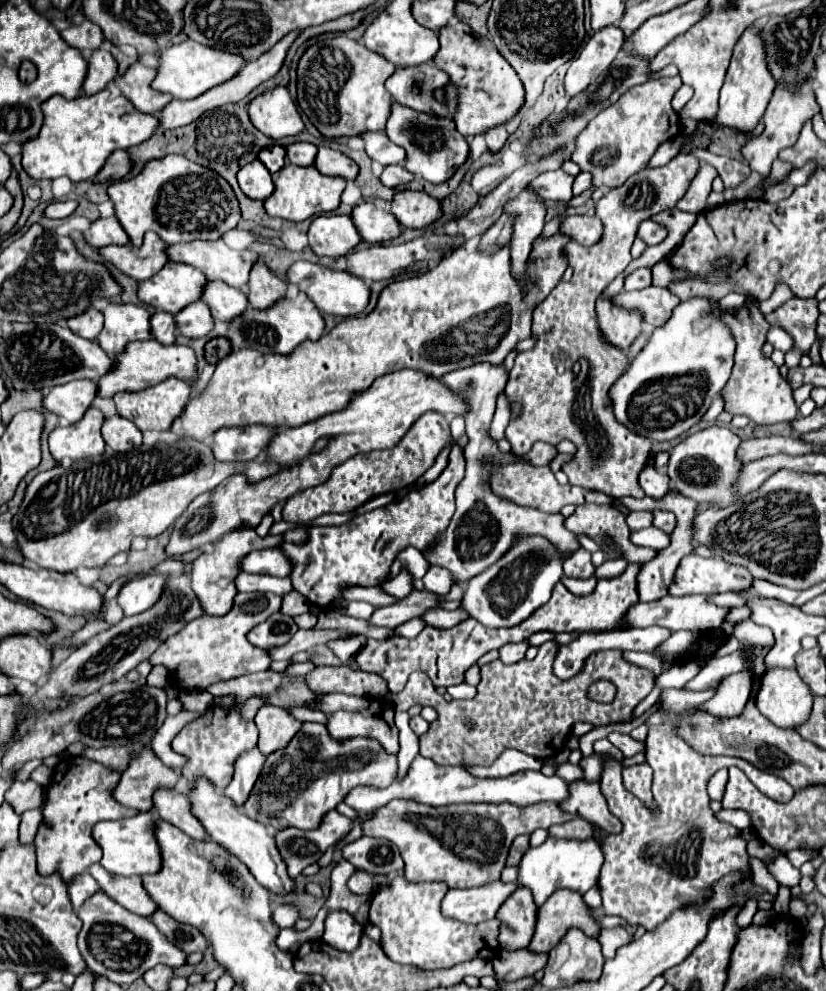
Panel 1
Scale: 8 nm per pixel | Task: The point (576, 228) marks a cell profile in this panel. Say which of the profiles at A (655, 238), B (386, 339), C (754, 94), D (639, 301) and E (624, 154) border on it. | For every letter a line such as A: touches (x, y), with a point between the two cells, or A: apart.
A: apart
B: touches (565, 235)
C: apart
D: apart
E: apart

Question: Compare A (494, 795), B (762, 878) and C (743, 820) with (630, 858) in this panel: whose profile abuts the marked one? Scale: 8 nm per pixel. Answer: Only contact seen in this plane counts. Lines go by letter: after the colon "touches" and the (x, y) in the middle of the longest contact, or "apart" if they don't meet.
A: apart
B: touches (750, 865)
C: touches (728, 822)

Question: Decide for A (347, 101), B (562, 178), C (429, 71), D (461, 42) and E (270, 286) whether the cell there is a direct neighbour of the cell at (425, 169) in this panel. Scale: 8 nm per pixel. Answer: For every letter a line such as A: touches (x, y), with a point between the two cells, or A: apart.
A: touches (388, 117)
B: apart
C: touches (421, 111)
D: touches (457, 130)
E: apart

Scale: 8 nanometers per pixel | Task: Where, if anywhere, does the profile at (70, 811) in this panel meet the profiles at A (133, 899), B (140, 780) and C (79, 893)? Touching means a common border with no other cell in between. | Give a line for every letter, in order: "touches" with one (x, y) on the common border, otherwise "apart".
A: touches (92, 864)
B: touches (117, 800)
C: touches (74, 875)

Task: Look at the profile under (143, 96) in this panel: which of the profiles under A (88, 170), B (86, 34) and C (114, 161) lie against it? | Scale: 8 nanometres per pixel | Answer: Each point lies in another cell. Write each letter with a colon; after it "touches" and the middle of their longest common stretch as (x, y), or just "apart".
A: touches (136, 108)
B: apart
C: apart

